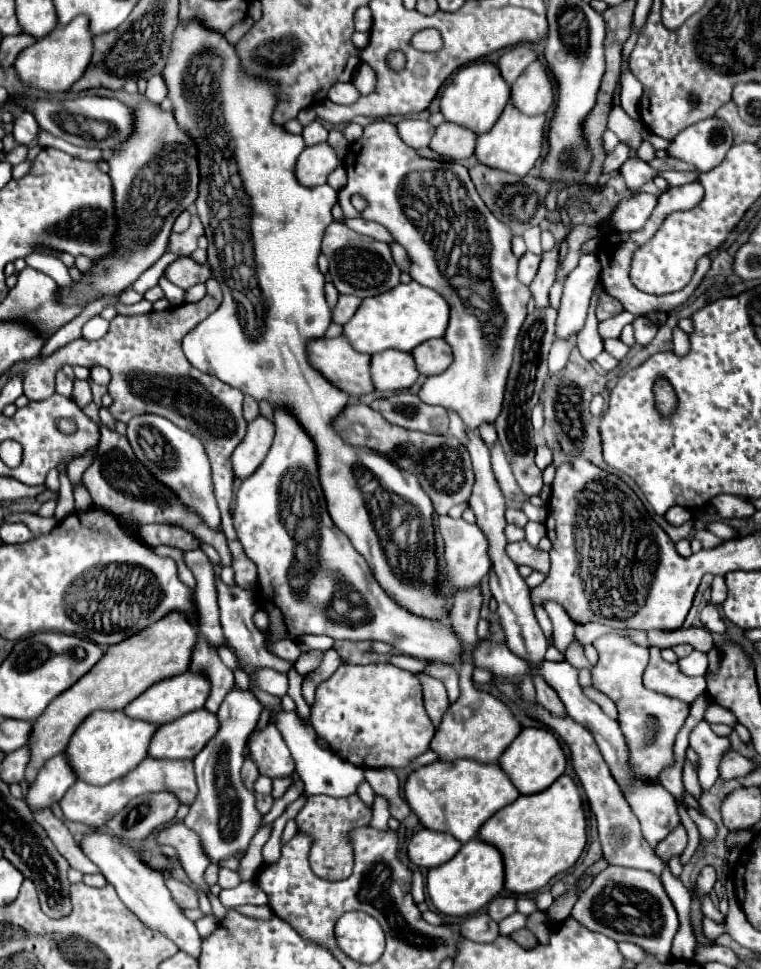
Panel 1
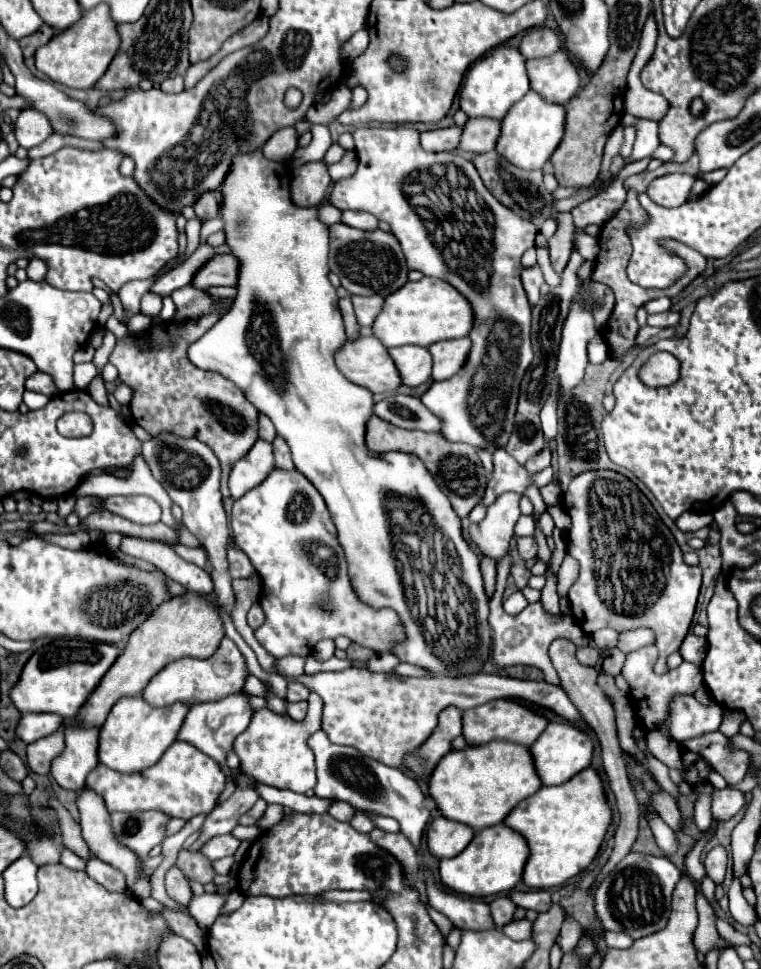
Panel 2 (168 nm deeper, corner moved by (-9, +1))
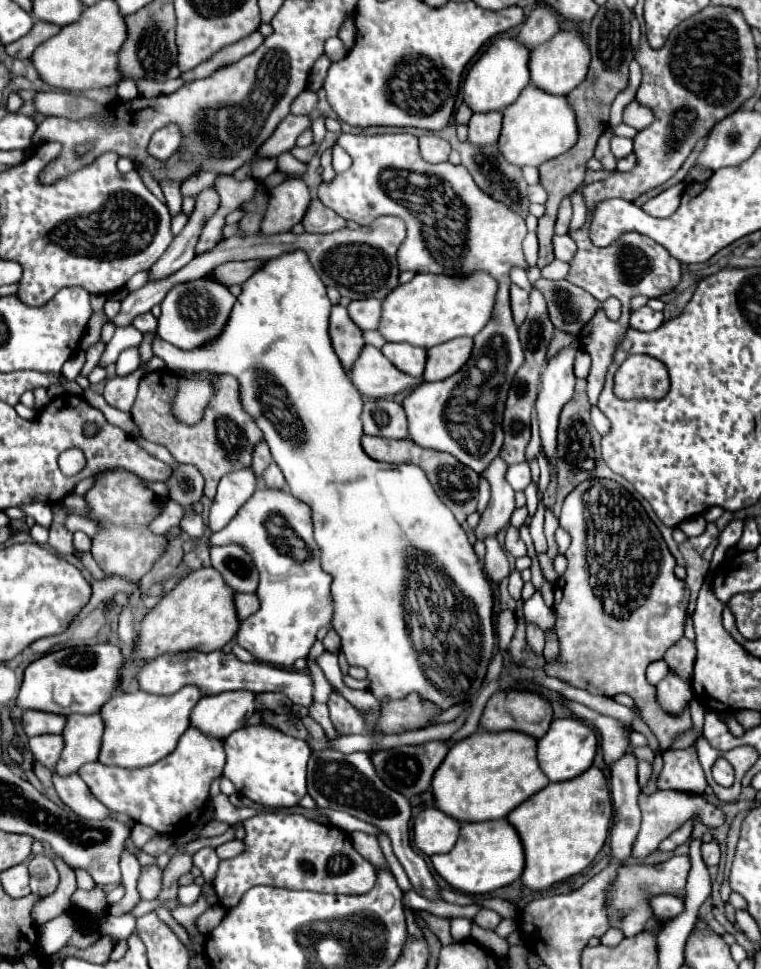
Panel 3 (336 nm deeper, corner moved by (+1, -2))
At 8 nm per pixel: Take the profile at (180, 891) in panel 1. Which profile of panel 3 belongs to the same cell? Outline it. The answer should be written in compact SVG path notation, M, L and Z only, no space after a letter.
M156 865L142 867L138 877L138 893L142 899L152 901L158 897L158 889L162 887L162 871Z

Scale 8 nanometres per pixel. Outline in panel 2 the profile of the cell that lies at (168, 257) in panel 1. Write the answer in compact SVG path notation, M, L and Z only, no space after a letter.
M219 216L212 220L208 220L204 222L200 230L200 236L201 236L200 245L204 244L207 241L209 235L219 230L222 230L223 226L224 226L224 222Z

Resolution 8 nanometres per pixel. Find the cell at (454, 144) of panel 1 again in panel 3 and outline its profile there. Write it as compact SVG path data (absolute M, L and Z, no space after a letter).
M490 111L490 113L474 113L468 123L468 141L474 141L476 145L492 145L500 137L502 129L502 113Z

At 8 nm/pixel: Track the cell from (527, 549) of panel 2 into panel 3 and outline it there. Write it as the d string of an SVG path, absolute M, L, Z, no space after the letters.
M508 525L508 529L506 529L506 543L504 543L504 547L514 557L524 557L526 555L526 545L520 539L520 531L516 527L512 527L512 525Z

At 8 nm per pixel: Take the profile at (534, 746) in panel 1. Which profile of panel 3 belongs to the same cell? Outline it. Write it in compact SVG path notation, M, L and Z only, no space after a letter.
M564 717L564 719L554 719L550 725L550 731L538 741L538 761L542 771L548 775L550 781L568 781L584 773L596 755L596 731L586 725L578 717Z

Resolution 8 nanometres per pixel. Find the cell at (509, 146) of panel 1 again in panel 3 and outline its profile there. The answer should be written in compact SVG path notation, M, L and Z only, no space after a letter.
M528 85L520 93L518 101L514 101L514 105L506 107L502 113L504 113L504 123L498 145L506 161L510 161L512 165L538 167L544 161L566 153L578 139L576 113L566 101L566 95L550 95L534 85Z

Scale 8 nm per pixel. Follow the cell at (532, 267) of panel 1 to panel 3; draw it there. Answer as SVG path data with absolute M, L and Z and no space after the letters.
M512 285L510 289L510 305L512 305L512 315L514 315L514 323L520 327L526 319L528 313L528 293L516 285Z

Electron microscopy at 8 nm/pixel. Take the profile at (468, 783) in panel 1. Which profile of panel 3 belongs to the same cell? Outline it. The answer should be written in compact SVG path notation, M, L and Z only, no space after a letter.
M484 729L454 743L432 781L438 809L468 823L506 817L512 809L550 783L538 767L536 745L538 739L520 731L490 733Z

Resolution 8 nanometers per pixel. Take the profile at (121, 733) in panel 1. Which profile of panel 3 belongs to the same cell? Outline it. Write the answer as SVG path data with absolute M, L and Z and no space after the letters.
M184 685L170 697L158 697L146 691L120 693L118 697L114 697L114 701L108 701L106 709L102 709L100 713L106 723L106 731L102 737L98 761L104 765L134 769L164 759L176 747L182 733L190 727L190 713L200 699L202 693L196 685Z

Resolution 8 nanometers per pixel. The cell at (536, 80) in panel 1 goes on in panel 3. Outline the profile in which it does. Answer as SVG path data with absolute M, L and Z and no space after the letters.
M558 31L550 41L538 45L530 53L530 77L532 83L538 85L540 89L546 89L546 93L554 95L568 95L574 87L578 87L590 65L590 49L584 41L584 35L580 31Z

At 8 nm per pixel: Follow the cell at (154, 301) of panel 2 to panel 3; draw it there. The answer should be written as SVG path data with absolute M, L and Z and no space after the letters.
M146 333L146 341L141 343L139 347L139 352L141 356L140 365L148 362L153 357L152 351L152 339L154 339L154 333Z

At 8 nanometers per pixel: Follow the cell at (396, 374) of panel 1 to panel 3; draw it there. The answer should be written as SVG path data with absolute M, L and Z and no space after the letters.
M386 343L382 347L382 353L404 373L410 373L412 377L420 377L424 373L426 365L426 349L416 347L410 343Z

